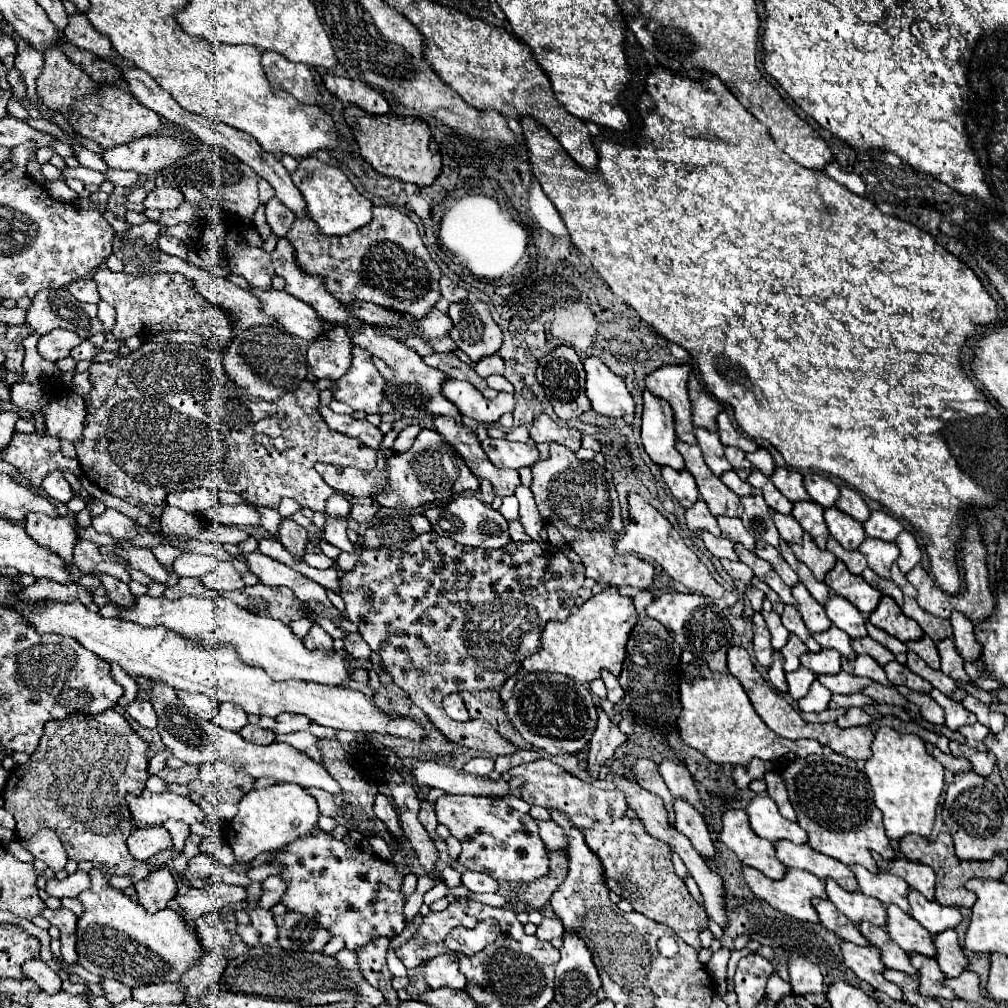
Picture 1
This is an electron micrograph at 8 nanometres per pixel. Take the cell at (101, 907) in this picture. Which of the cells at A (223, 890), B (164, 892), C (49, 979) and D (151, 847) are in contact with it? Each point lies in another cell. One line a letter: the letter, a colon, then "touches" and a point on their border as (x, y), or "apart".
A: touches (179, 914)
B: touches (151, 911)
C: apart
D: apart

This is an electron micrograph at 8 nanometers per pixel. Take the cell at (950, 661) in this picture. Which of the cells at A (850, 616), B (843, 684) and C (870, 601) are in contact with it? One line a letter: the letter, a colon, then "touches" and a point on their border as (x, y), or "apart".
A: apart
B: apart
C: apart

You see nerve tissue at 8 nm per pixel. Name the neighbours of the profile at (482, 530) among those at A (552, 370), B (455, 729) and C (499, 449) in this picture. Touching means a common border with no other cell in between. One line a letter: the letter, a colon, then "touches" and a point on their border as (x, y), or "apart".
A: apart
B: touches (467, 545)
C: apart

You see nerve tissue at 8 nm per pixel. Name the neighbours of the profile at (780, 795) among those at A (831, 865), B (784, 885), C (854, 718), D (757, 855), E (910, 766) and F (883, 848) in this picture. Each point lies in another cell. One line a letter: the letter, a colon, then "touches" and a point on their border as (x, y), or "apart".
A: apart
B: apart
C: apart
D: apart
E: apart
F: touches (787, 795)

